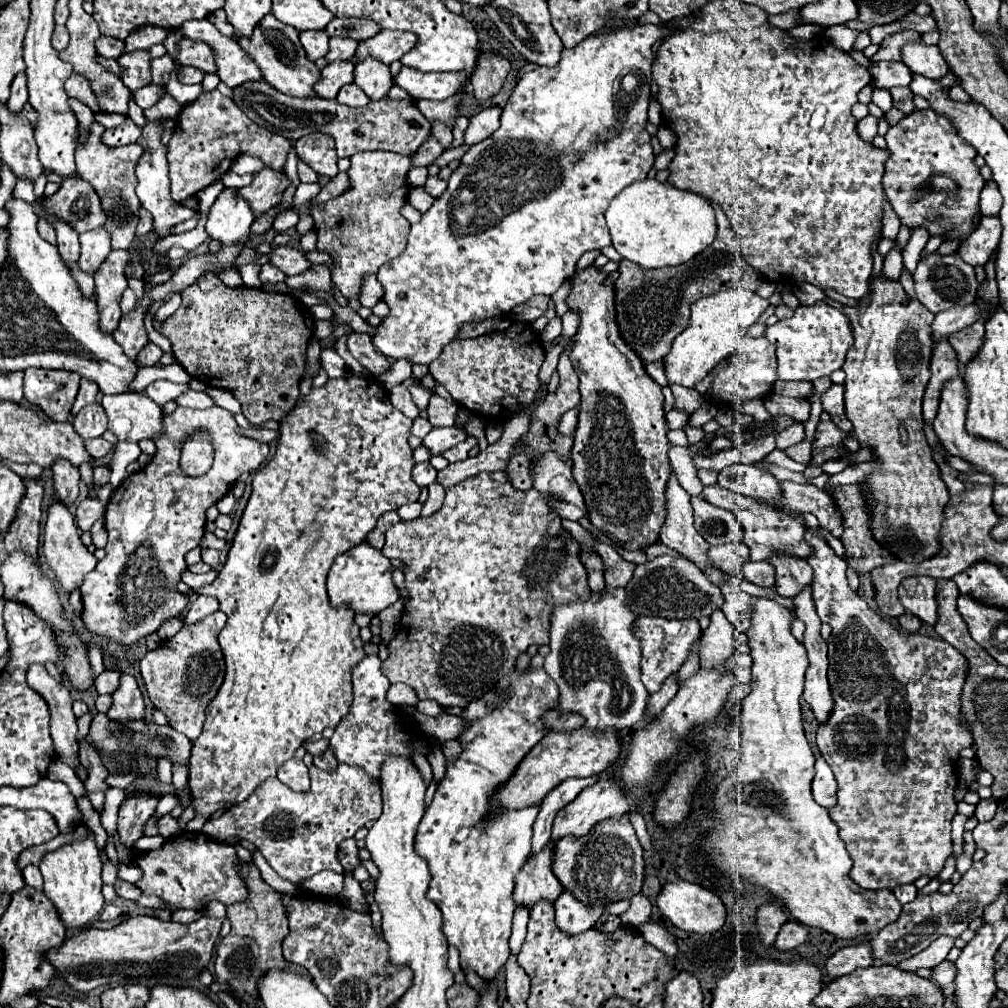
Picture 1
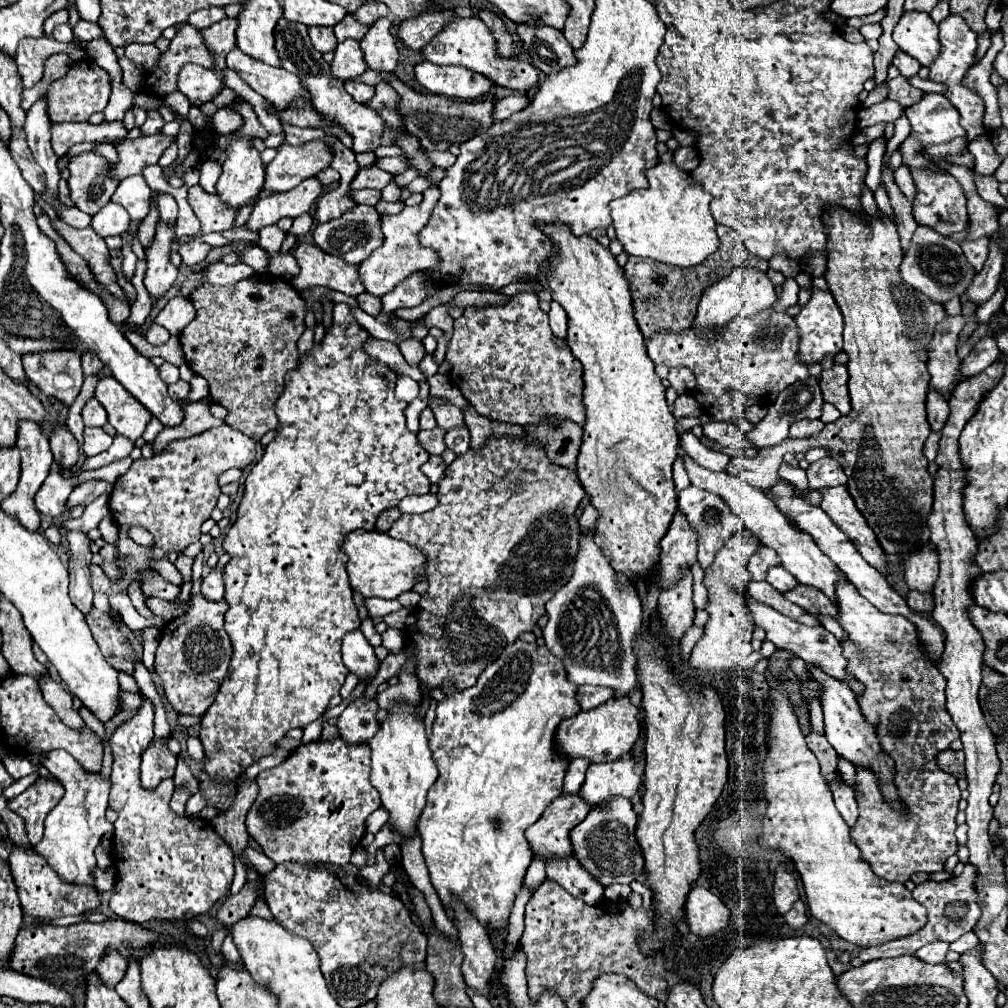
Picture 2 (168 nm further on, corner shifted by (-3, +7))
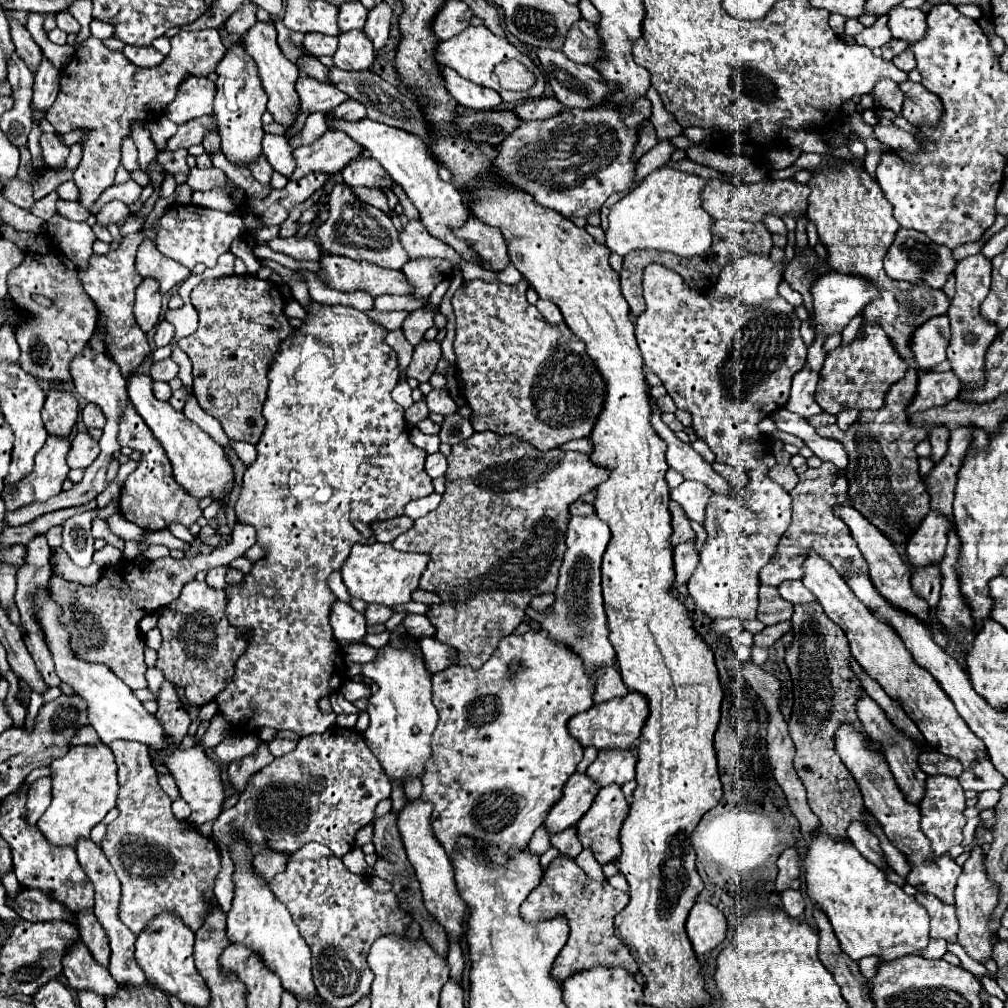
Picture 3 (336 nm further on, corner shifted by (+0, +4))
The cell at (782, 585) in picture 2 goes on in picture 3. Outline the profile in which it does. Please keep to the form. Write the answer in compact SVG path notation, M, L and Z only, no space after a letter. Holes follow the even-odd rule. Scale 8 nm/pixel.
M784 581L780 587L778 587L780 595L790 601L792 605L806 605L806 603L814 603L818 599L814 599L814 595L804 587L802 581Z

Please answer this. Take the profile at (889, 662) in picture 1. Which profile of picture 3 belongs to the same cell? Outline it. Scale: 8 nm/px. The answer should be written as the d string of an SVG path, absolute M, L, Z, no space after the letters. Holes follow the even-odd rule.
M946 775L928 777L926 797L920 801L920 813L922 813L922 831L932 841L934 855L940 857L954 845L962 843L962 827L966 825L964 809L966 809L964 789L956 777L946 777Z

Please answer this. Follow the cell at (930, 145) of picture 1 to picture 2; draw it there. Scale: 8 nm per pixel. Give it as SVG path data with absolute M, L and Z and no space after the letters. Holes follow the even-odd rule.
M925 94L921 102L905 108L905 114L911 124L911 134L901 142L899 154L903 164L911 172L921 168L933 168L933 172L943 172L935 162L931 162L933 158L947 160L949 156L961 156L967 150L969 140L965 140L965 130L961 128L961 116L953 108L953 104L945 100L943 94Z

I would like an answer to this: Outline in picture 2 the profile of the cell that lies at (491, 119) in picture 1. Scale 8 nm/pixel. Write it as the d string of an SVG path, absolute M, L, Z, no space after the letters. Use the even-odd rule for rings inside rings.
M515 94L505 96L505 98L501 98L501 100L495 102L495 106L493 106L493 120L495 120L495 122L505 120L505 118L511 116L513 112L523 110L527 104L529 104L529 98L527 98L527 96L515 96Z

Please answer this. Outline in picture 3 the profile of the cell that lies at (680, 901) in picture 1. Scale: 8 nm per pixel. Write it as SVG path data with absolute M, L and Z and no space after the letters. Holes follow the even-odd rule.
M696 901L686 919L686 933L696 955L708 953L720 945L726 937L726 929L724 913L706 901Z

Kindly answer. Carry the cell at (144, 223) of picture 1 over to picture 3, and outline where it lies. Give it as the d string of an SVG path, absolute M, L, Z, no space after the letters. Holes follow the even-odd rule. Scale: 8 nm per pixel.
M126 181L126 183L120 183L120 185L112 185L112 187L108 187L108 189L98 197L98 211L100 211L102 205L106 205L106 203L110 203L110 201L114 201L114 199L120 199L120 201L124 201L126 205L132 205L132 203L138 199L140 193L142 193L142 189L140 189L140 185L138 185L136 181Z

